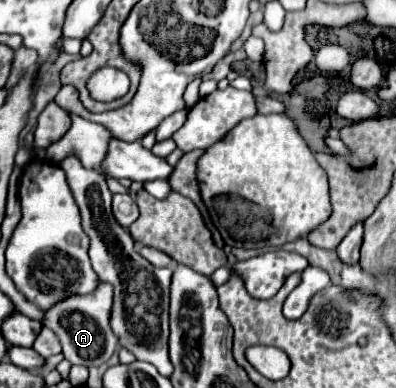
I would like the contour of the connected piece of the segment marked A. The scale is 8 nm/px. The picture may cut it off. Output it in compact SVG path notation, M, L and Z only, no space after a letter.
M100 283L98 291L94 291L94 295L74 295L74 299L64 299L62 303L58 303L58 307L52 307L50 311L46 311L46 321L44 325L50 327L60 343L62 343L62 351L64 357L72 363L72 365L86 365L86 367L96 367L106 363L112 353L116 351L116 339L114 333L110 331L110 299L112 299L112 291L108 287L108 283Z

